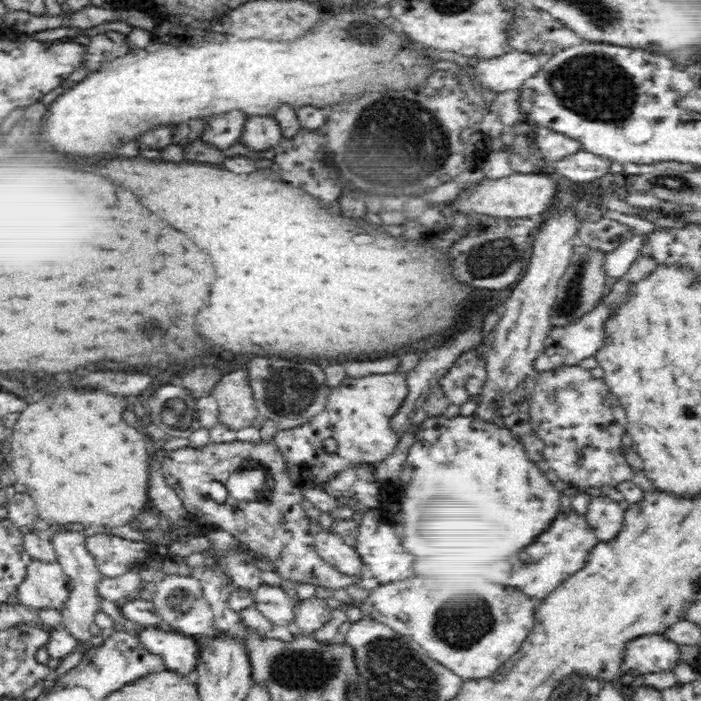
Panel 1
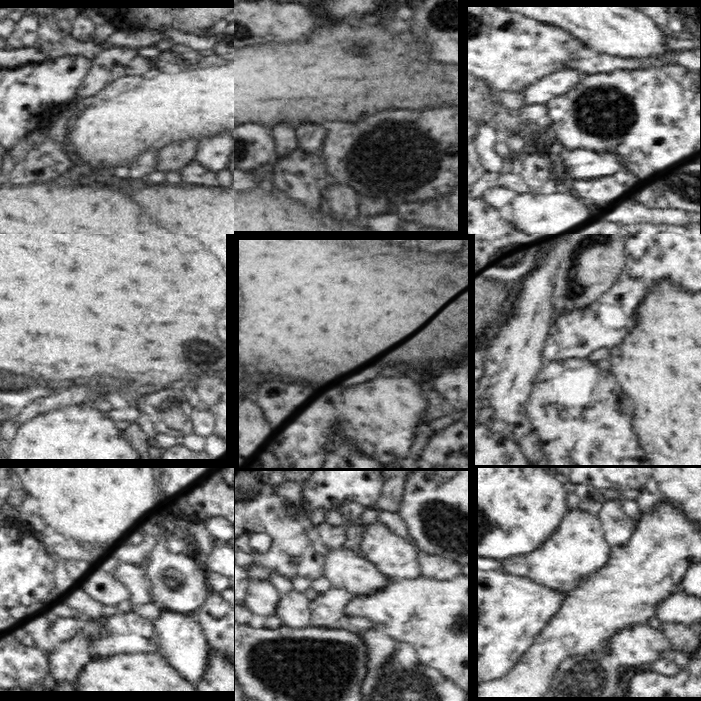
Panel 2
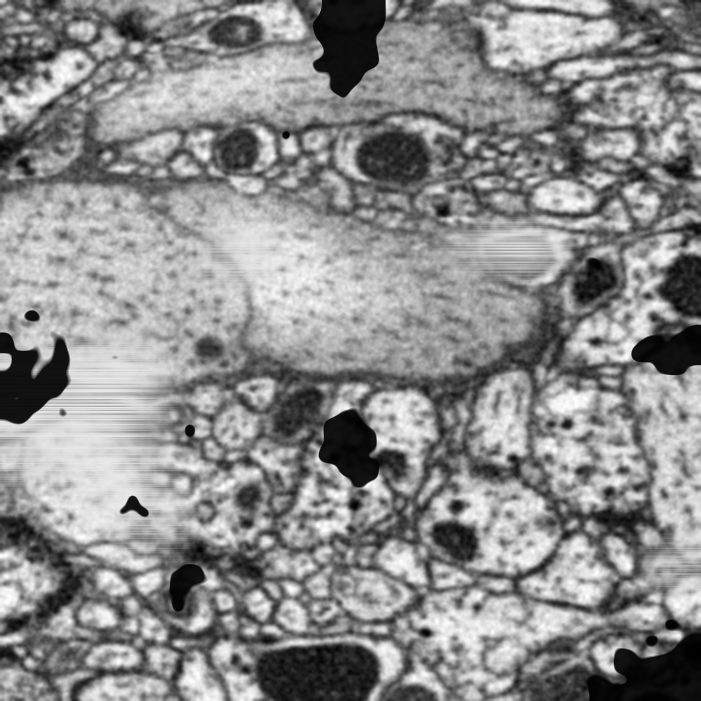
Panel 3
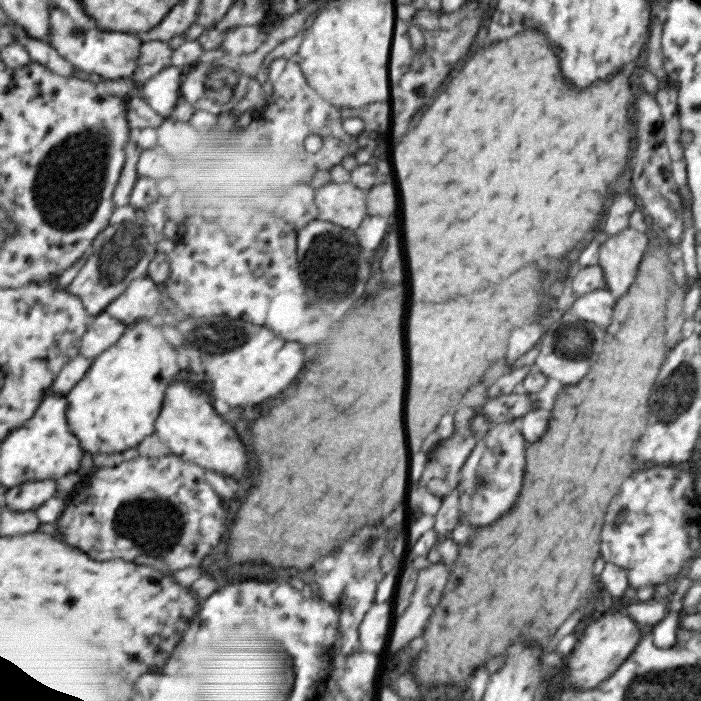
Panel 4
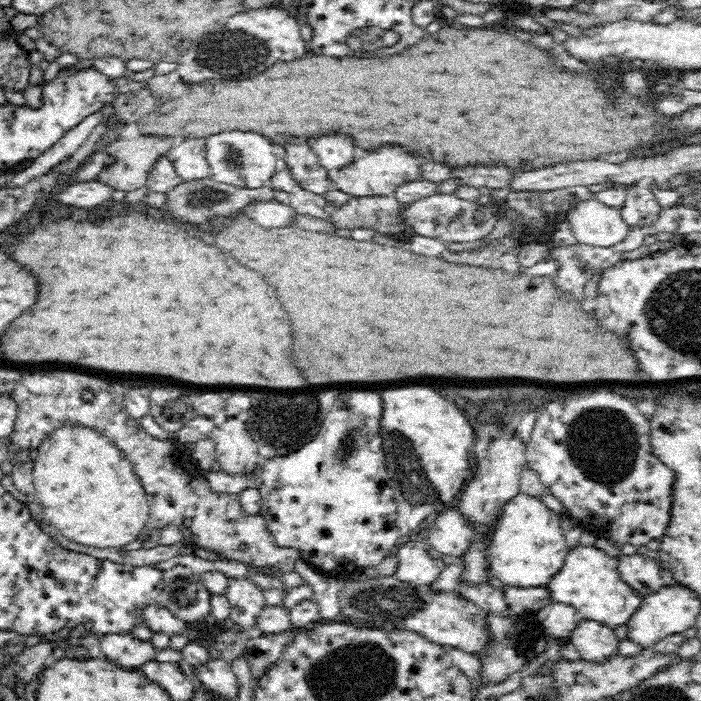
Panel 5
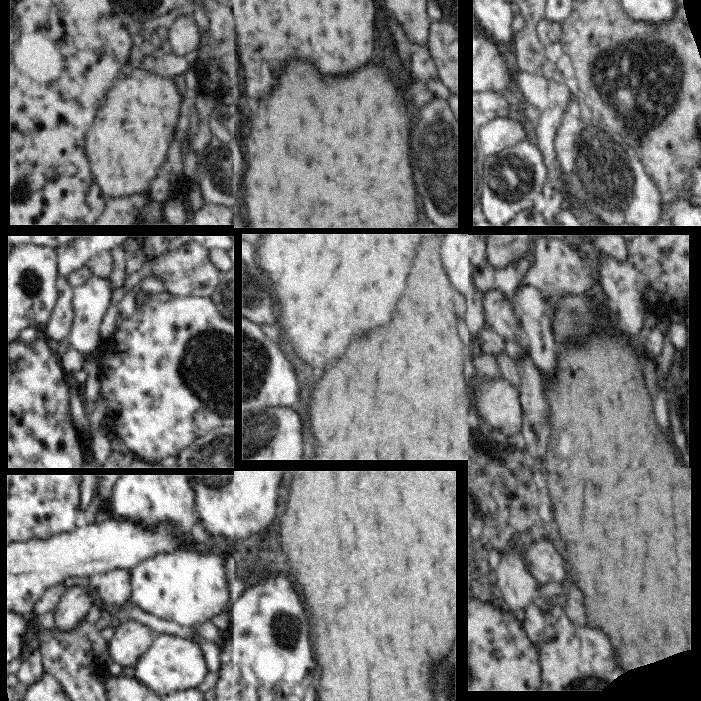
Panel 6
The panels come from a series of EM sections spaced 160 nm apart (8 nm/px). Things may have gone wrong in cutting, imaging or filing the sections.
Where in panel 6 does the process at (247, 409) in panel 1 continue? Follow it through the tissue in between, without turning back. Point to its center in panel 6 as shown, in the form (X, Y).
(188, 273)

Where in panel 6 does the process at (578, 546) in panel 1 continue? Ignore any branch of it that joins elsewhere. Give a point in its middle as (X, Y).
(170, 664)

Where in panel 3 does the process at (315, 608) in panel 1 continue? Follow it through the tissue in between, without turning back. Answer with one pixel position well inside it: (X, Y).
(292, 614)

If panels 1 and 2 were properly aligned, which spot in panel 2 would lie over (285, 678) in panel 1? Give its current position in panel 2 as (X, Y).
(279, 672)

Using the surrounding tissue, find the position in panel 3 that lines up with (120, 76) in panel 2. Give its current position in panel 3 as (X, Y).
(118, 64)

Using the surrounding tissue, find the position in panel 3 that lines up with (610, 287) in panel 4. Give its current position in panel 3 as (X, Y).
(170, 147)

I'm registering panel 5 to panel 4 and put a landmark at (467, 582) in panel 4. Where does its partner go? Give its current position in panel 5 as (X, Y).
(494, 135)

